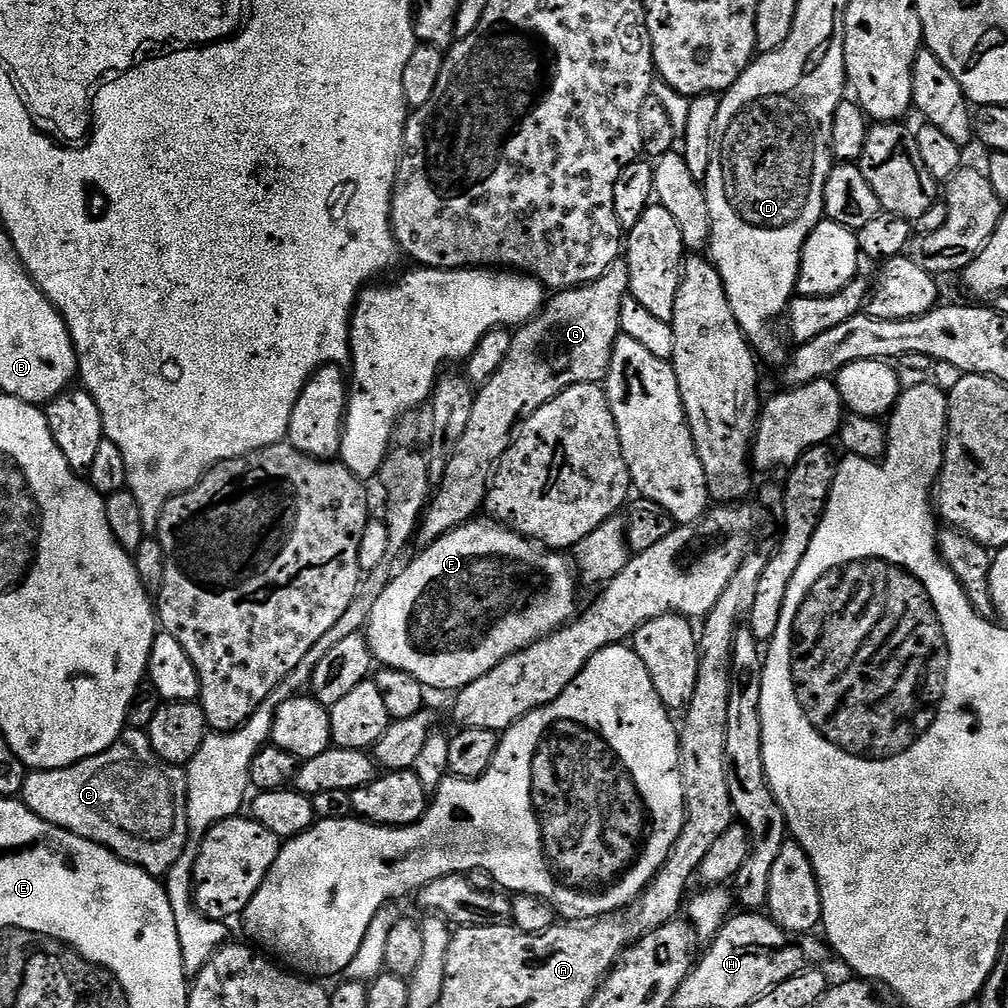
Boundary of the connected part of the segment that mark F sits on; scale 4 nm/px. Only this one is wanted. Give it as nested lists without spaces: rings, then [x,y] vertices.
[[[480,519],[447,532],[420,550],[424,552],[418,553],[409,564],[407,561],[394,582],[382,590],[382,598],[378,598],[368,619],[368,649],[375,663],[414,674],[428,690],[437,688],[440,692],[455,693],[494,670],[510,654],[546,638],[578,615],[578,572],[563,551],[549,550],[499,522]]]

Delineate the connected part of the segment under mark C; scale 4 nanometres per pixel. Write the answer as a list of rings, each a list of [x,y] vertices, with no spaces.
[[[128,728],[120,733],[120,737],[113,742],[105,752],[97,756],[86,758],[82,762],[72,764],[68,768],[38,768],[29,771],[24,778],[24,791],[22,793],[24,804],[33,812],[38,814],[46,822],[58,826],[62,830],[70,830],[70,834],[78,834],[78,838],[86,838],[95,844],[101,844],[109,848],[118,858],[122,858],[128,864],[137,864],[144,872],[157,878],[163,877],[178,862],[178,858],[184,852],[190,839],[188,835],[188,774],[183,767],[175,764],[165,764],[157,752],[152,749],[152,743],[147,731],[138,728]]]

